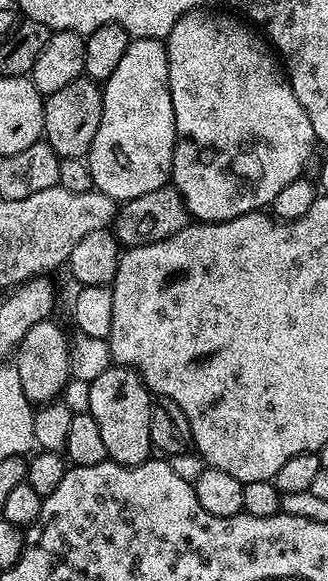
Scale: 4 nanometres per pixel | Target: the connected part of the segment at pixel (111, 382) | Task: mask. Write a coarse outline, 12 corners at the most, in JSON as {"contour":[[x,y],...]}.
{"contour":[[112,365],[85,391],[107,460],[151,458],[152,393]]}

